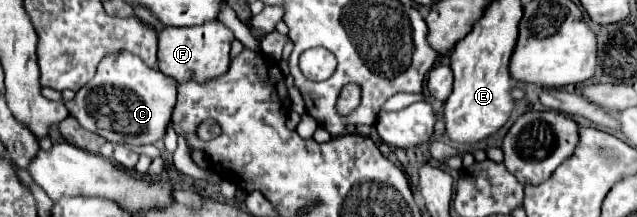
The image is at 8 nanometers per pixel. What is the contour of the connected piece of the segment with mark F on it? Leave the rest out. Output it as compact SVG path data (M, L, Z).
M212 20L192 28L164 28L158 42L158 68L162 74L172 76L176 82L198 82L204 84L228 72L230 68L230 42L234 34L220 22Z

